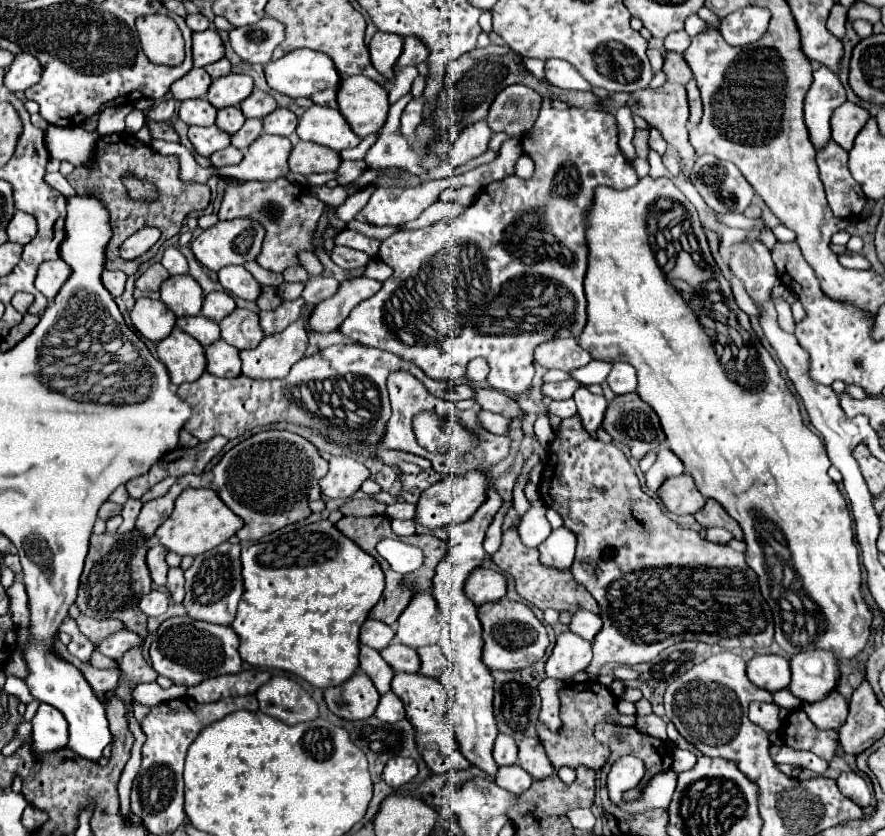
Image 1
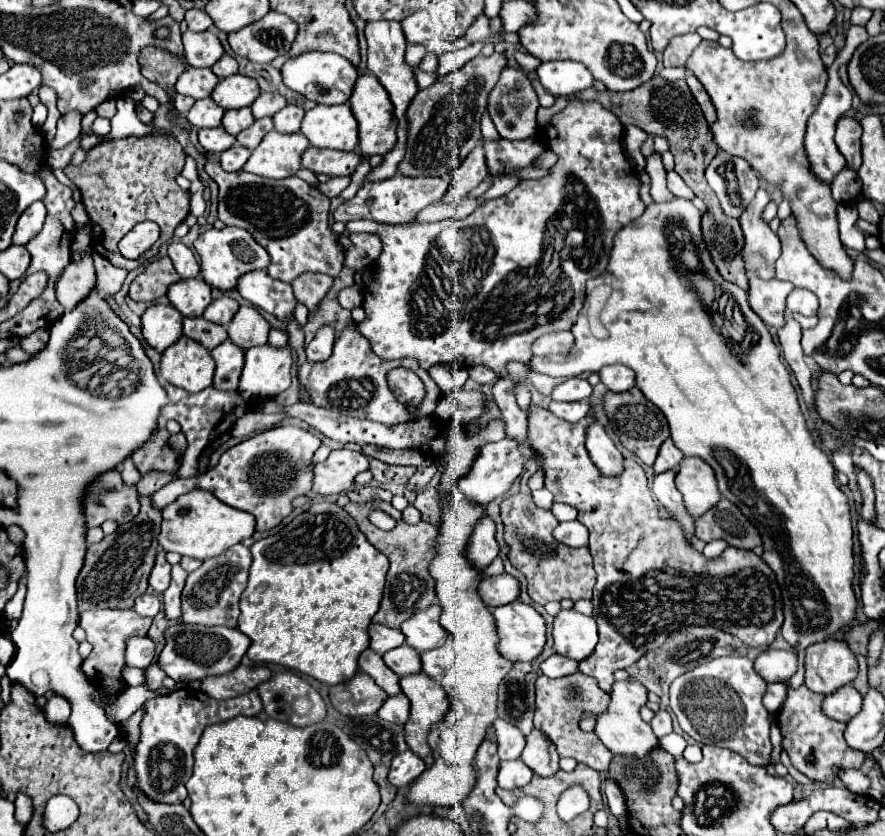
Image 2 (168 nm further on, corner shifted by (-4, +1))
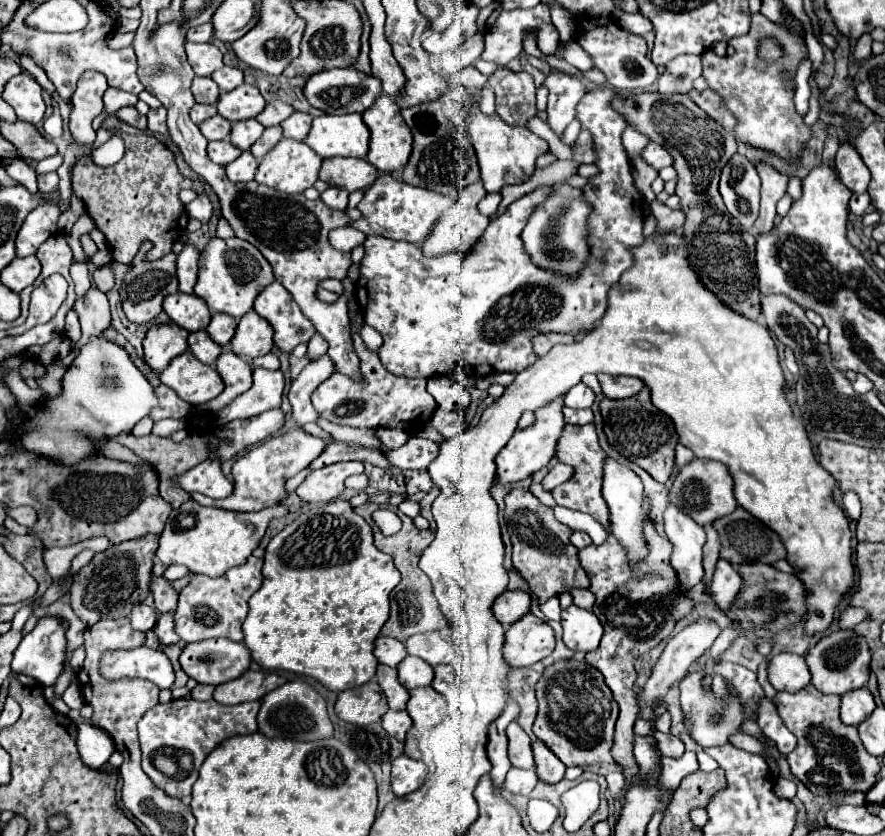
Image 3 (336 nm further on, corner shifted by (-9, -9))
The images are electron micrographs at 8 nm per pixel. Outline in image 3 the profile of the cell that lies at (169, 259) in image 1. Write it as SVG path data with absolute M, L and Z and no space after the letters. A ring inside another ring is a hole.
M183 246L181 254L177 256L177 278L179 278L179 290L191 294L193 286L197 282L197 258L199 252L193 246Z

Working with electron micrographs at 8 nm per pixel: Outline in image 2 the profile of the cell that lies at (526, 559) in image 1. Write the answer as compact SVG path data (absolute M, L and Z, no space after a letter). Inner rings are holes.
M514 494L500 504L500 516L504 522L504 542L508 544L508 558L528 580L528 594L534 602L546 604L550 600L580 600L592 598L596 574L592 568L592 556L588 548L570 548L554 540L552 532L558 520L550 510L544 510L532 502L530 494Z

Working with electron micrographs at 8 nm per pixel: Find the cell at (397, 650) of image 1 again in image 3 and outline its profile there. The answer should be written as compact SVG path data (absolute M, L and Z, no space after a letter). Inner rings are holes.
M407 656L397 666L397 674L399 674L399 682L407 690L413 690L417 686L429 686L433 680L433 668L425 660L419 660L417 656Z

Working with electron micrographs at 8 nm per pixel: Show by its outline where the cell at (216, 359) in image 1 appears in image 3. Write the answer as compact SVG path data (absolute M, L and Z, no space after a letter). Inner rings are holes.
M225 350L217 358L215 366L219 376L225 382L225 390L215 400L201 406L203 412L209 412L209 414L217 414L221 408L229 406L239 394L251 388L251 366L243 358L235 356L231 350Z

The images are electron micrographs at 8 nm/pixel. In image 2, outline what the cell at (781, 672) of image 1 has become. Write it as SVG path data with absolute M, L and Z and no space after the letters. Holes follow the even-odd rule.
M766 650L754 662L754 670L766 682L786 684L794 676L796 668L798 668L796 652L788 652L788 650Z

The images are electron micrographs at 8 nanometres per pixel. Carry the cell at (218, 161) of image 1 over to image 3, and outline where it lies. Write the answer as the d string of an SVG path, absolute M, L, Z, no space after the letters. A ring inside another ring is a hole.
M245 150L237 160L229 162L225 166L225 170L227 170L227 178L231 182L249 182L255 176L257 160L255 160L255 156L249 150Z

